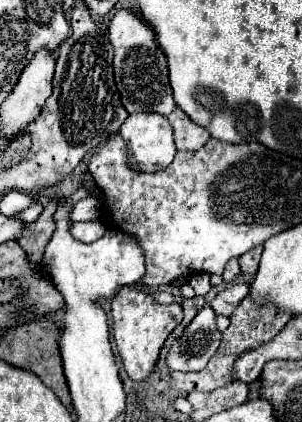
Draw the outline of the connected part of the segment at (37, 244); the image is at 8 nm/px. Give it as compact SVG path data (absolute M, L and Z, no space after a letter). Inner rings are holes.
M49 201L43 209L43 213L33 221L33 223L25 223L23 227L23 235L17 239L17 243L21 247L25 247L27 259L31 263L31 269L37 269L37 265L41 263L45 245L51 239L51 233L55 229L53 223L53 211L55 211L55 201Z

